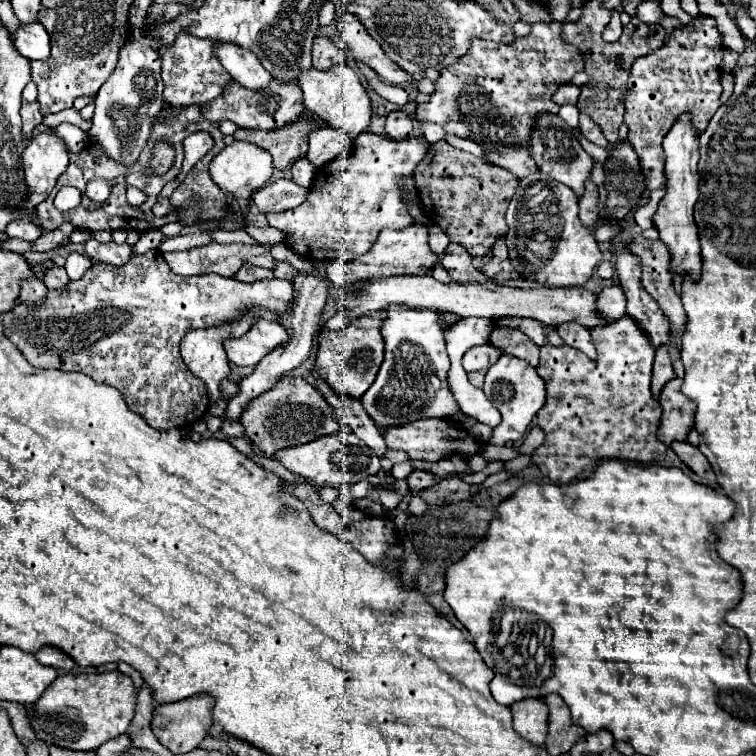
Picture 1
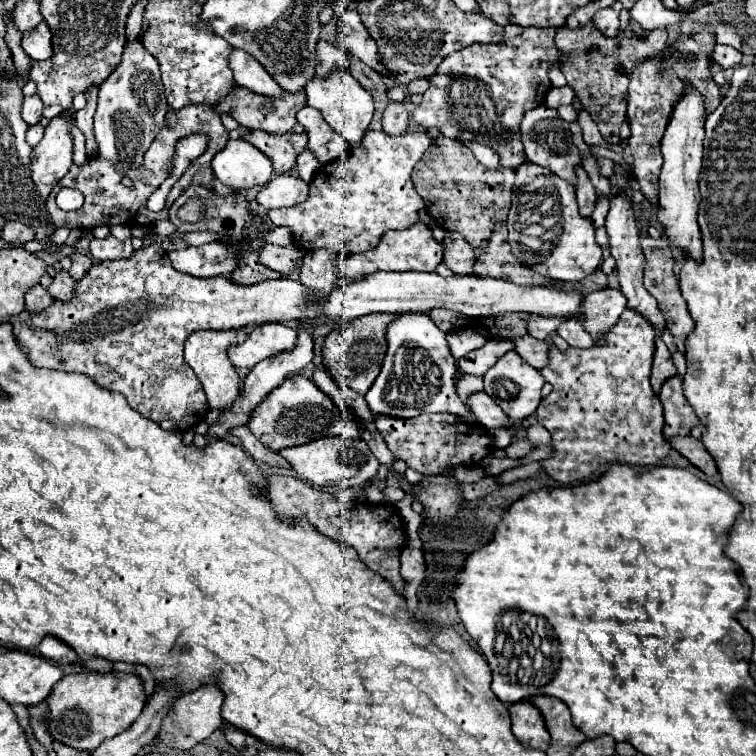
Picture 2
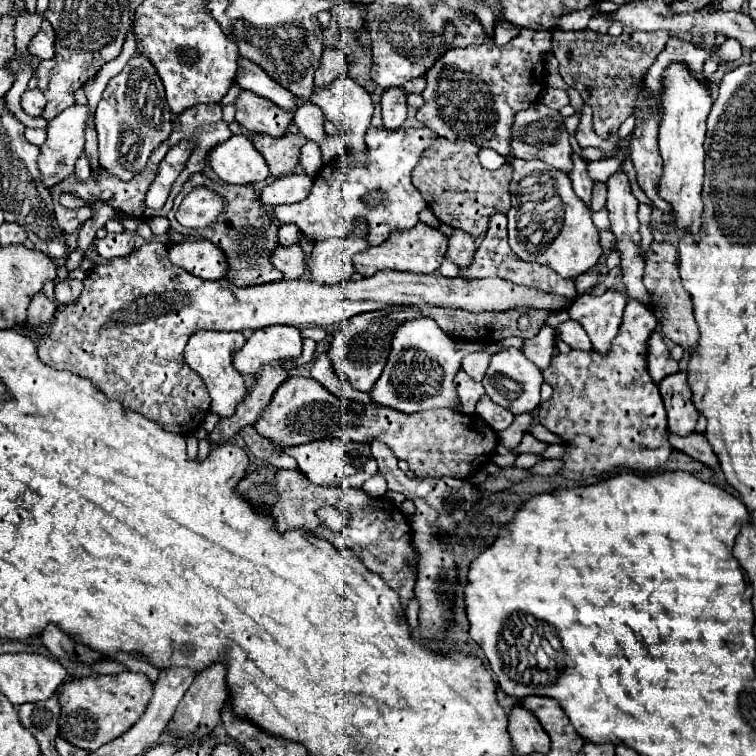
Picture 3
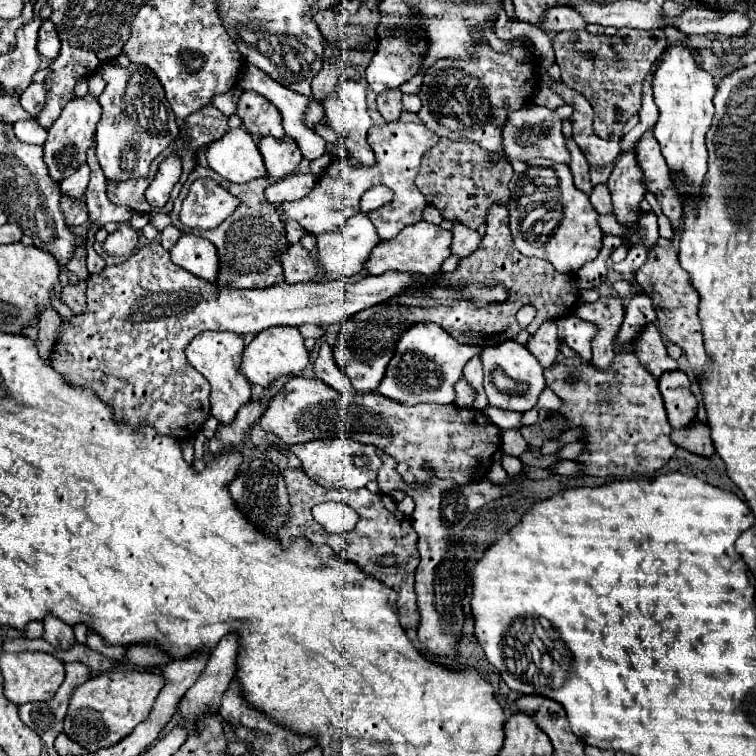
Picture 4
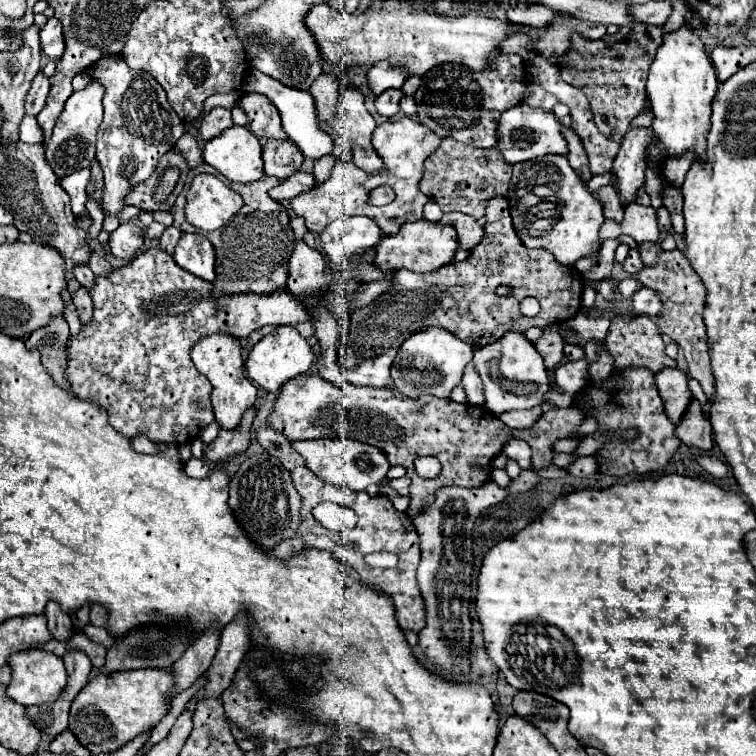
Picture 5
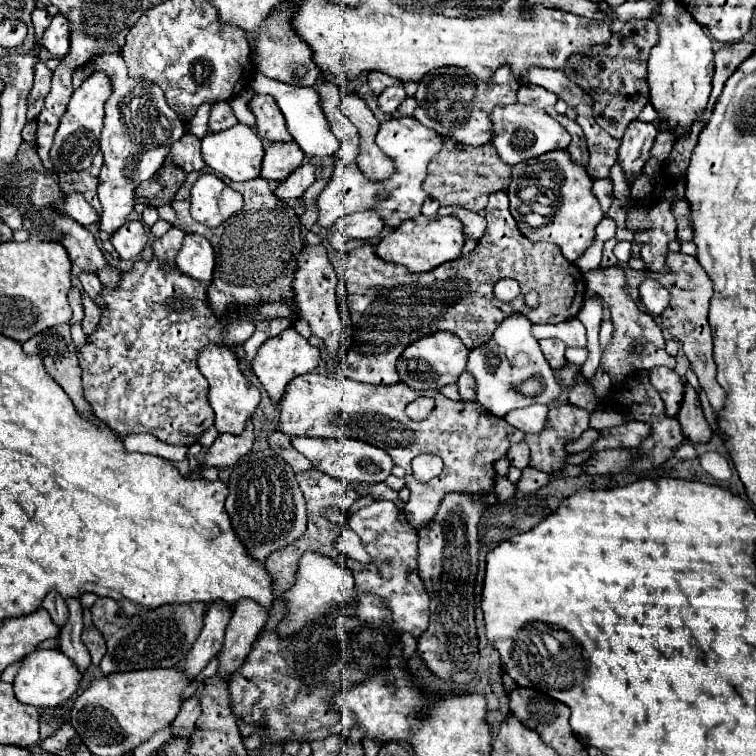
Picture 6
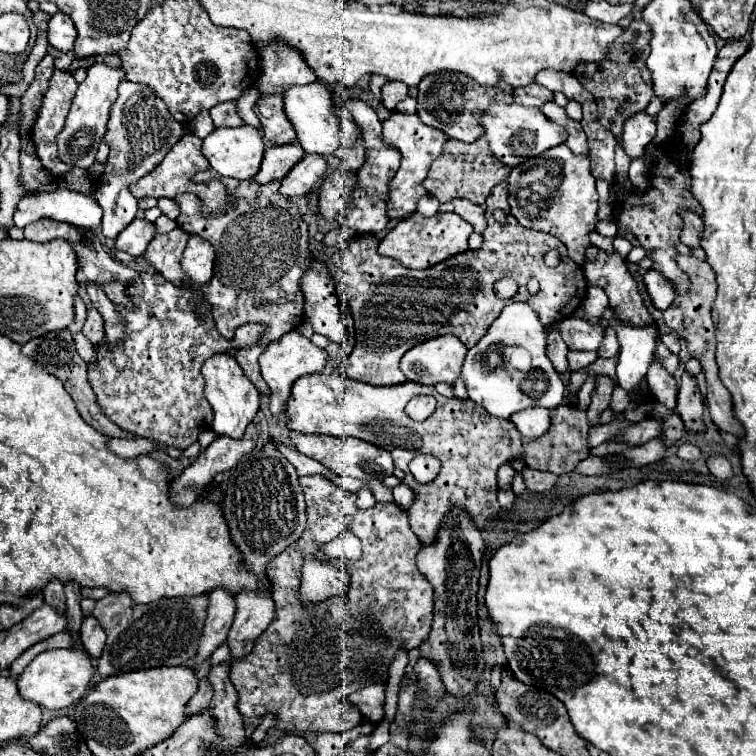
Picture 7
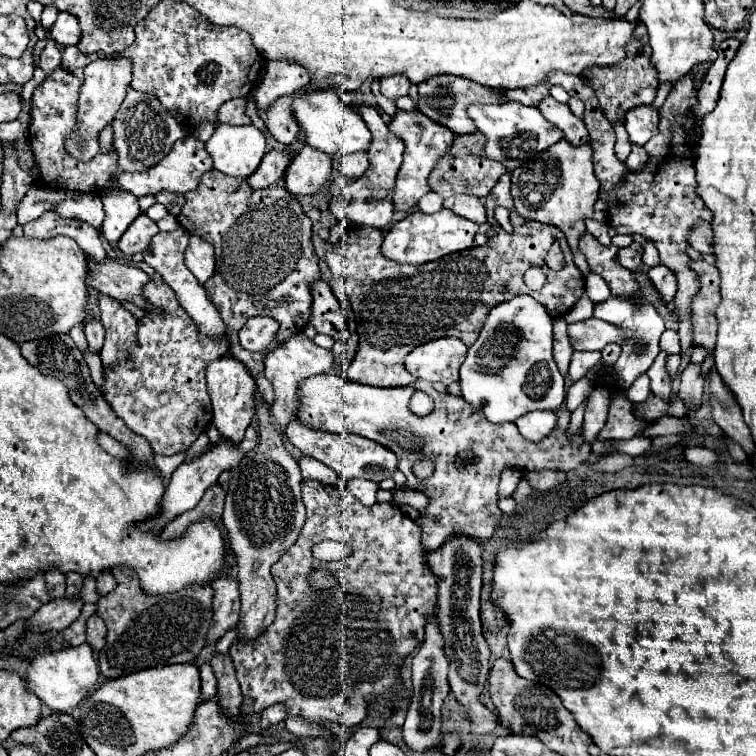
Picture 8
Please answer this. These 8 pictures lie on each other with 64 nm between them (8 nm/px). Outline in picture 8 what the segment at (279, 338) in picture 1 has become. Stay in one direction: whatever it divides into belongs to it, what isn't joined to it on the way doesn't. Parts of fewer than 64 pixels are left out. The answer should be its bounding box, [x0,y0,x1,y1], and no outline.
[264,332,334,424]

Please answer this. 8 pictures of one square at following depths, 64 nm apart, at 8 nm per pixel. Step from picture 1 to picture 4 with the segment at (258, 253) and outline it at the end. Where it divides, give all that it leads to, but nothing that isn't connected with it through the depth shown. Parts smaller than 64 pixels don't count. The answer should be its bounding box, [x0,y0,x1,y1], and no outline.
[170,234,320,284]

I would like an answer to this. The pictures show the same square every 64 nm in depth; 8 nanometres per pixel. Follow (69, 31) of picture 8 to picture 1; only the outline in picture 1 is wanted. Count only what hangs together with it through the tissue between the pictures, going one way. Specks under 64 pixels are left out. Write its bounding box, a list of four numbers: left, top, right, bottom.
[12,24,50,60]

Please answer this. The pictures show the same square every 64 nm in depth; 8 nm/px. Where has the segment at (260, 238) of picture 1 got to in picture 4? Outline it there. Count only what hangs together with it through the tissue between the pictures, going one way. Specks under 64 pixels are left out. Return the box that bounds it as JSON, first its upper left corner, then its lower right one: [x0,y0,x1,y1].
[284,220,304,244]

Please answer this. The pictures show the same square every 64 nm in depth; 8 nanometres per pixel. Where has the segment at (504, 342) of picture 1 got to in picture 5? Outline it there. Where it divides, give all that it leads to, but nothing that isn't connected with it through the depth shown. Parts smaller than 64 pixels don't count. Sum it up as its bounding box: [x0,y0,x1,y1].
[534,324,564,370]

